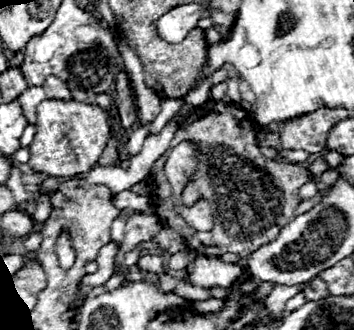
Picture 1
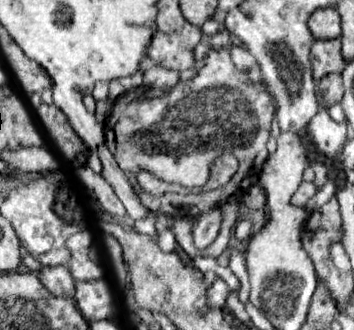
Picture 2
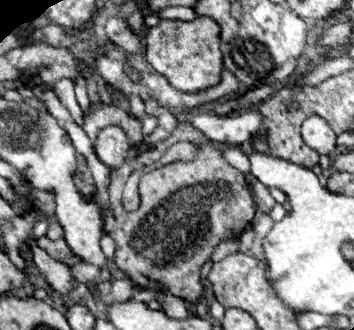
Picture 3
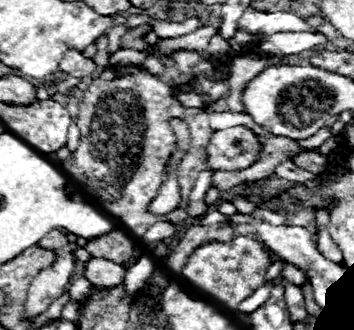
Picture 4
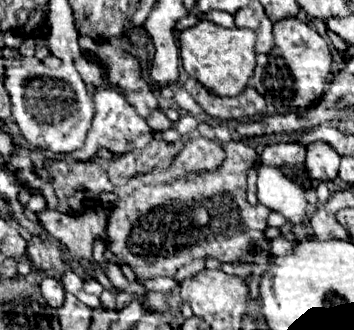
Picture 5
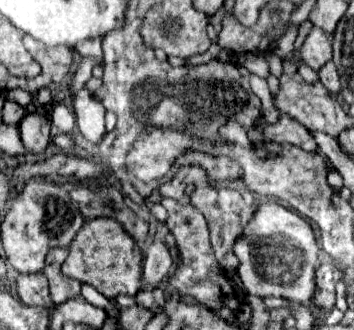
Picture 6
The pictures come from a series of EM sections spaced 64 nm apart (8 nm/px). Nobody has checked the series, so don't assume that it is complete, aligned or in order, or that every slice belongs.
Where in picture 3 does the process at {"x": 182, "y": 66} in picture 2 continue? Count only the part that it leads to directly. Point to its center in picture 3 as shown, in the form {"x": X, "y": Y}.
{"x": 238, "y": 281}

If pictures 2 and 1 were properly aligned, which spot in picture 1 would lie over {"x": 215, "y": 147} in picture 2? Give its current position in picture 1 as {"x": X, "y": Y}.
{"x": 218, "y": 202}

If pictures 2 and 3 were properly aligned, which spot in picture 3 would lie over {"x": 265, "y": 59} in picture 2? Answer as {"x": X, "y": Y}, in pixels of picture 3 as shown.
{"x": 152, "y": 313}

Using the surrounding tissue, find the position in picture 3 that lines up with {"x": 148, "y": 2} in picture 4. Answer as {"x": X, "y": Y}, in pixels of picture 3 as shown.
{"x": 83, "y": 310}

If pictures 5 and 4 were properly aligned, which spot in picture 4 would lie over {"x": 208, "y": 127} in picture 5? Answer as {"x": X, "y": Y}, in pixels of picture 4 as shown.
{"x": 176, "y": 224}

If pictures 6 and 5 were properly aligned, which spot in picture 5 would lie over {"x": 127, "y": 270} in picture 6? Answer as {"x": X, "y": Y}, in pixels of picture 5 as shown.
{"x": 194, "y": 50}

